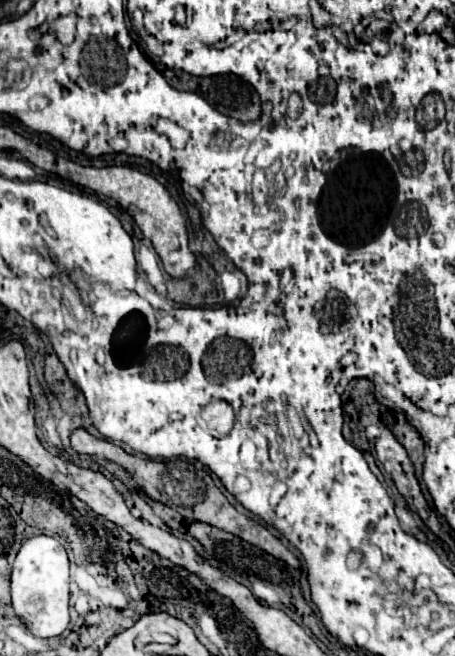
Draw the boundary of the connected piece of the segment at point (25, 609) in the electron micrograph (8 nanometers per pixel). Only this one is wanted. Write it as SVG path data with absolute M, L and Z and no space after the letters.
M52 536L28 538L12 564L12 606L22 624L38 638L60 636L70 621L70 562L64 546Z

